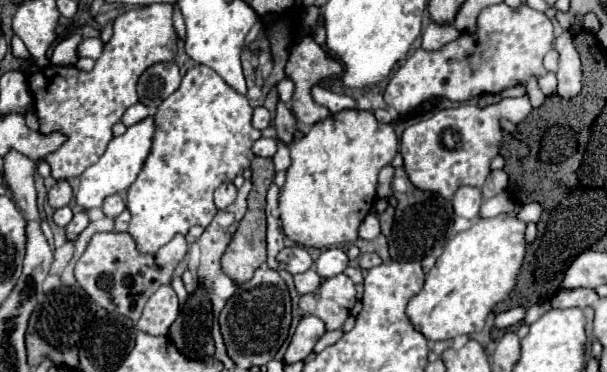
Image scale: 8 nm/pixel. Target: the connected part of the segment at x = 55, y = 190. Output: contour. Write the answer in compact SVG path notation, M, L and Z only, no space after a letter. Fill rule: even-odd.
M62 180L62 182L56 182L50 190L48 190L48 204L54 208L54 210L58 210L58 208L62 208L62 206L68 206L70 204L70 200L72 200L72 188L70 188L70 184L66 182L66 180Z

